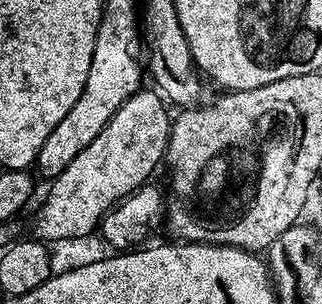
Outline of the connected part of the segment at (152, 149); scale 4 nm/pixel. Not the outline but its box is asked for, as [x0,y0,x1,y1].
[32,90,171,242]

